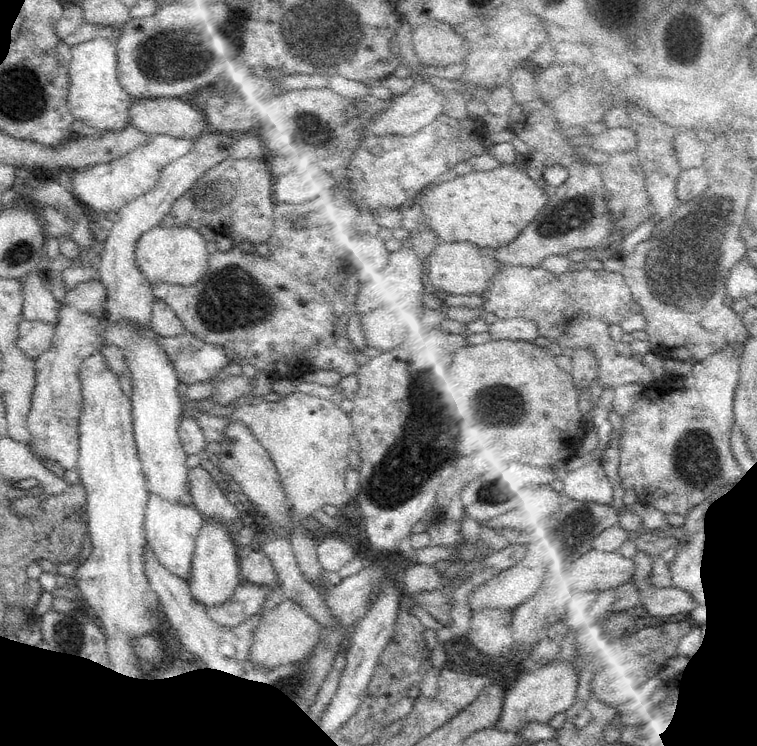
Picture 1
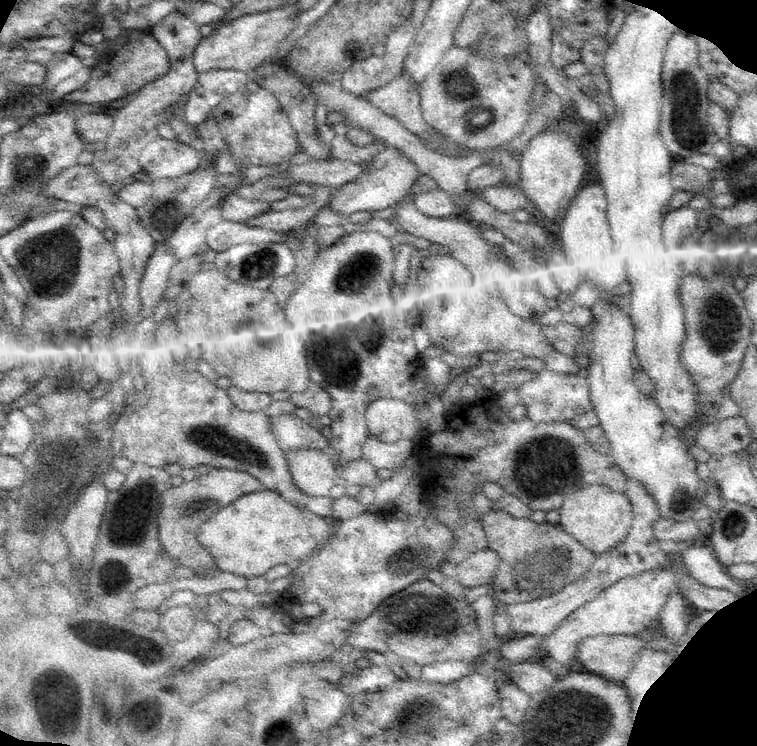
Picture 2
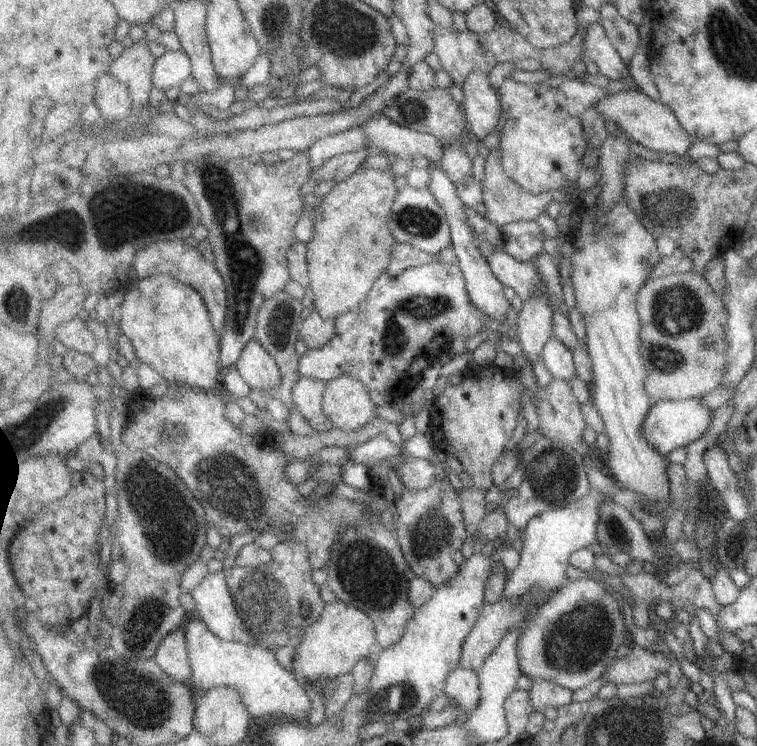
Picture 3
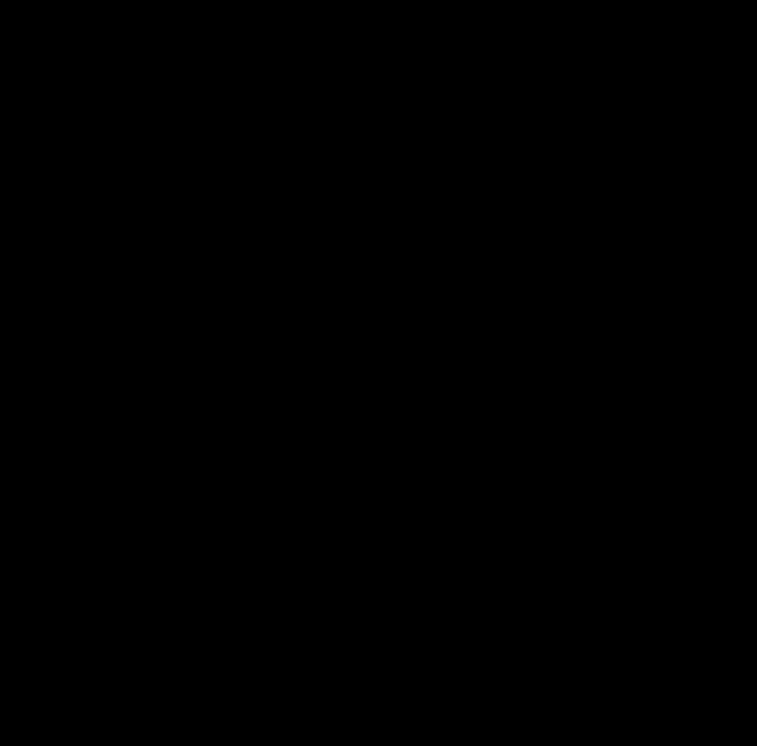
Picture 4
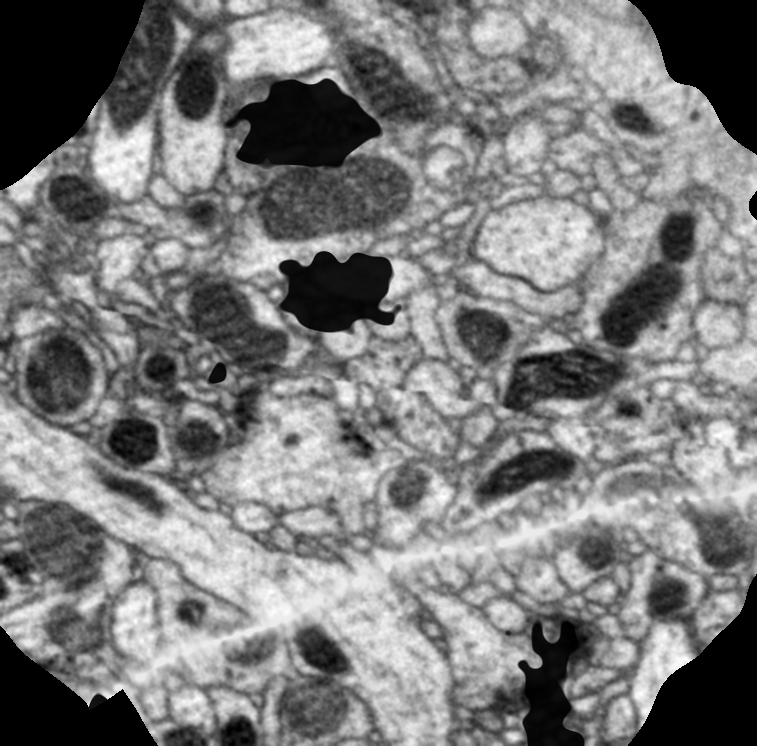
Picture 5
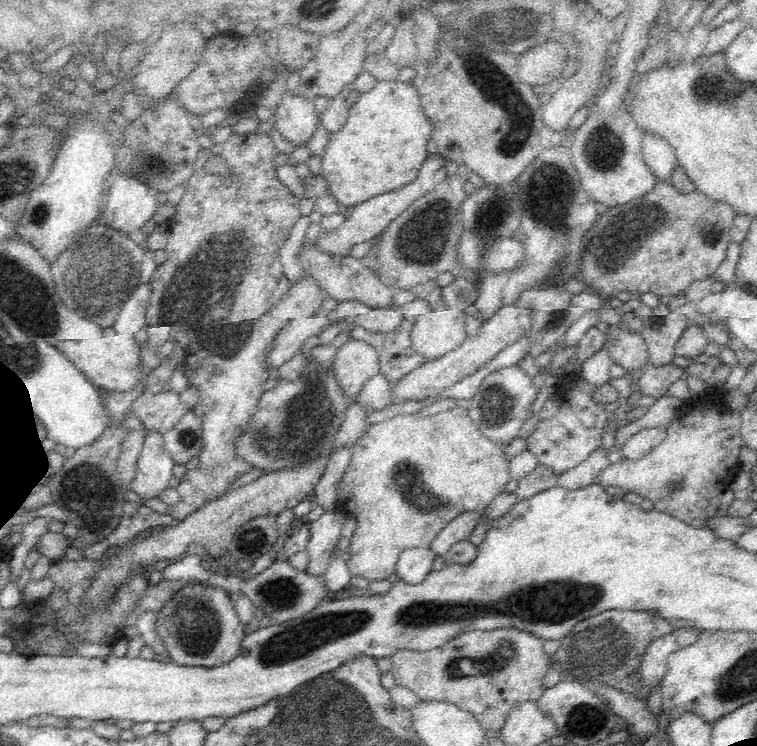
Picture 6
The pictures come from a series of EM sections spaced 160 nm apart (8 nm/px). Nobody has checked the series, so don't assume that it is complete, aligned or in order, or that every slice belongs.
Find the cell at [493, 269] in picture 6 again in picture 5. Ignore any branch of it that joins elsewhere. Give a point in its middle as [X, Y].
[574, 439]

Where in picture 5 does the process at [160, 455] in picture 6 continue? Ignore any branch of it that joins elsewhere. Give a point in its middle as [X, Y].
[120, 257]

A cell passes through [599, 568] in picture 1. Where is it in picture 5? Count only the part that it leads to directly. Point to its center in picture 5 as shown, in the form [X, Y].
[507, 616]

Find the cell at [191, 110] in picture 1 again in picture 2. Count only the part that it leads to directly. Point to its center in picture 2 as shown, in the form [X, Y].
[612, 655]

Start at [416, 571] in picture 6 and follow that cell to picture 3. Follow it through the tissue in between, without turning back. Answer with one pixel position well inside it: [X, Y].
[559, 361]

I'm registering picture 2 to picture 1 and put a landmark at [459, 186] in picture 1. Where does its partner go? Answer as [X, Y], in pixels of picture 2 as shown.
[293, 548]

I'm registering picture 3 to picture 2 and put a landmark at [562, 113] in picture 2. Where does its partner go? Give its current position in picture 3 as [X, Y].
[697, 423]

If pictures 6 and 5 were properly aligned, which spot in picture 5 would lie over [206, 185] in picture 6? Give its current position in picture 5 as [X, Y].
[407, 132]

